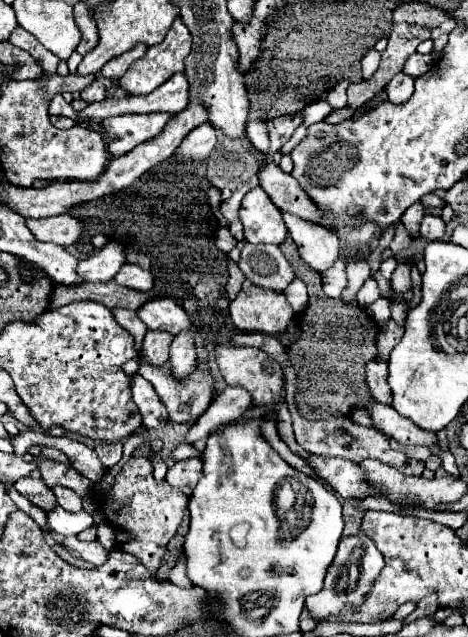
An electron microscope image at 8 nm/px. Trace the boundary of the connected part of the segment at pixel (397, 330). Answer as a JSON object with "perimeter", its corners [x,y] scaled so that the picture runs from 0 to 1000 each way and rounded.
{"perimeter":[[[838,502],[821,512],[821,518],[812,521],[812,527],[806,531],[806,548],[812,564],[823,568],[831,565],[838,546],[855,537],[859,524],[863,524],[863,515],[855,515],[855,512],[850,512],[846,505],[838,505]]]}

